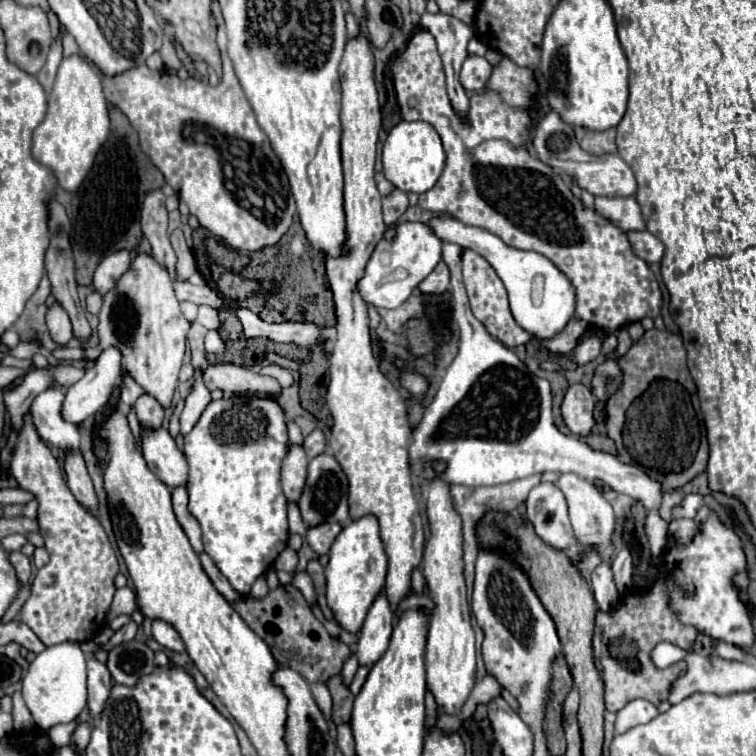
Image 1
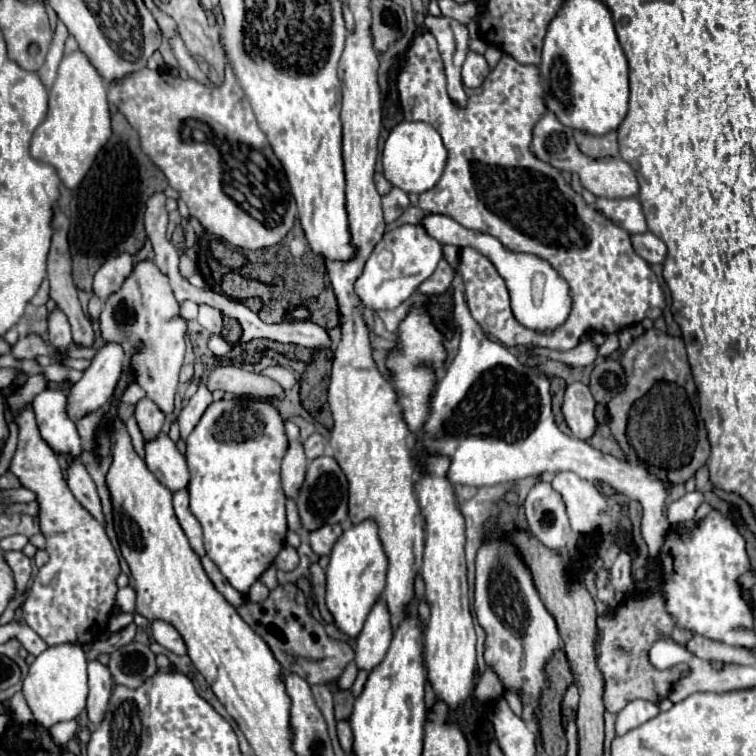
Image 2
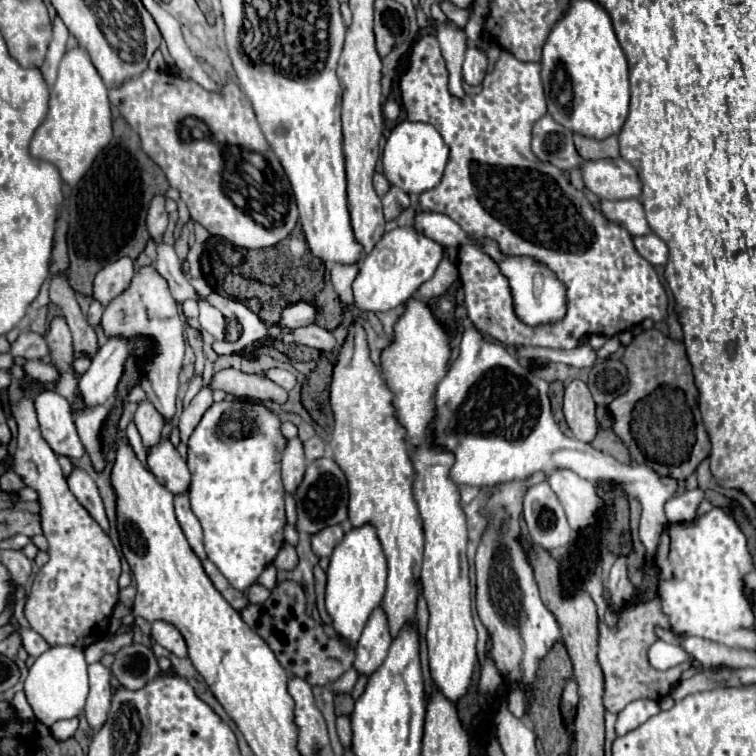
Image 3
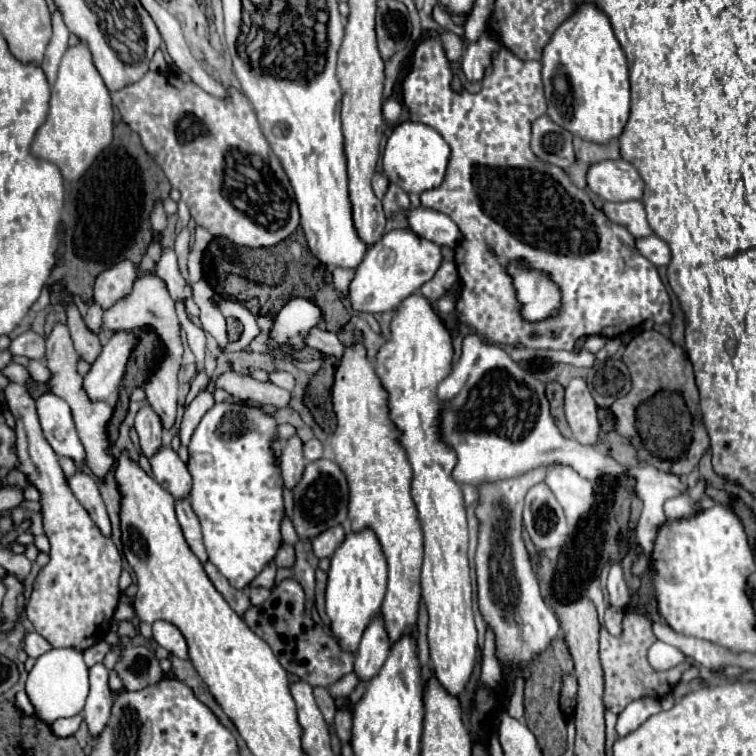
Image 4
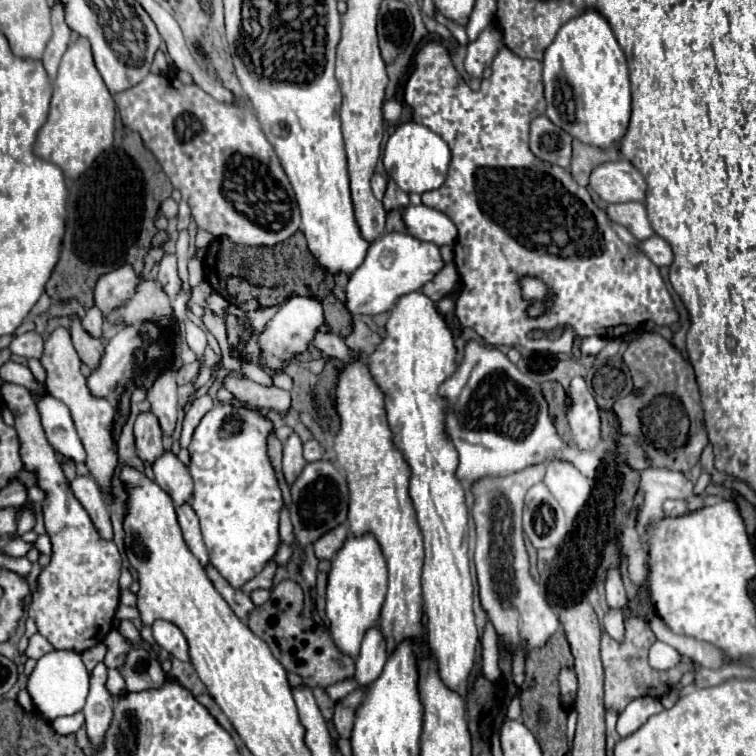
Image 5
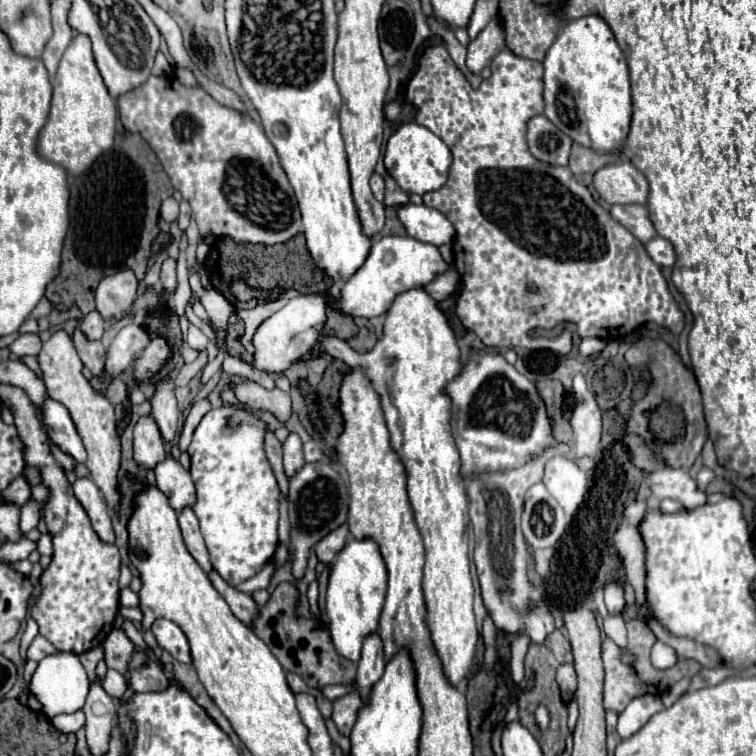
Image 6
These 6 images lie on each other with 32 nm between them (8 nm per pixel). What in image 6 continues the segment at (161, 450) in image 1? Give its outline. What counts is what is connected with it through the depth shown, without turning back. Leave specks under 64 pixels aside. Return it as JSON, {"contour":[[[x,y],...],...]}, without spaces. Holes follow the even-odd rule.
{"contour":[[[170,456],[154,468],[156,482],[160,492],[168,498],[168,504],[174,512],[182,512],[196,502],[196,488],[190,474],[182,468],[180,462],[172,460]]]}

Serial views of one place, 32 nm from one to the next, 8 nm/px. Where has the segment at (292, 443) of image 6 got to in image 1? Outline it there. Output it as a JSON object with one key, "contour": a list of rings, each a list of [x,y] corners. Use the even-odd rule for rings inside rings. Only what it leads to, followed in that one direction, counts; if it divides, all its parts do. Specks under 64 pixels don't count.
{"contour":[[[292,444],[282,462],[282,488],[284,496],[290,502],[296,502],[300,498],[300,488],[304,488],[306,480],[306,468],[308,458],[304,454],[304,448],[300,444]]]}

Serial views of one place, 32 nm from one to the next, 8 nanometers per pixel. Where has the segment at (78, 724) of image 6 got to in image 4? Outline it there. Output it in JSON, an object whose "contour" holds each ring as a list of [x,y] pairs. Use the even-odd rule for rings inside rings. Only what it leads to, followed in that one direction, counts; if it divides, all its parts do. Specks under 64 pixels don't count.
{"contour":[[[76,714],[76,716],[70,716],[70,718],[58,718],[50,728],[54,730],[56,736],[72,736],[82,724],[82,716]]]}

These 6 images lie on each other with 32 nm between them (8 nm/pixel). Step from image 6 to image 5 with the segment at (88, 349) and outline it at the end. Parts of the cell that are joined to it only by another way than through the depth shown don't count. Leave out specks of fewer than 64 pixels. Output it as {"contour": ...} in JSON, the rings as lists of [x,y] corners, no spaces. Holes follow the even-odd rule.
{"contour":[[[72,318],[72,342],[74,342],[74,348],[80,356],[80,360],[90,366],[90,370],[96,370],[100,366],[100,360],[102,360],[102,354],[104,354],[104,344],[102,340],[96,340],[92,336],[88,336],[82,326],[80,326],[80,318]]]}

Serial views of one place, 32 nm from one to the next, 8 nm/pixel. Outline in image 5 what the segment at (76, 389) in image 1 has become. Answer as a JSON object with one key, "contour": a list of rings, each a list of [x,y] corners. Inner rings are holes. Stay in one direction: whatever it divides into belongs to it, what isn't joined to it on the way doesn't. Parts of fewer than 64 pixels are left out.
{"contour":[[[124,326],[106,346],[100,366],[90,374],[88,388],[94,396],[106,398],[116,407],[114,386],[130,372],[134,356],[144,348],[144,336],[136,326]]]}

